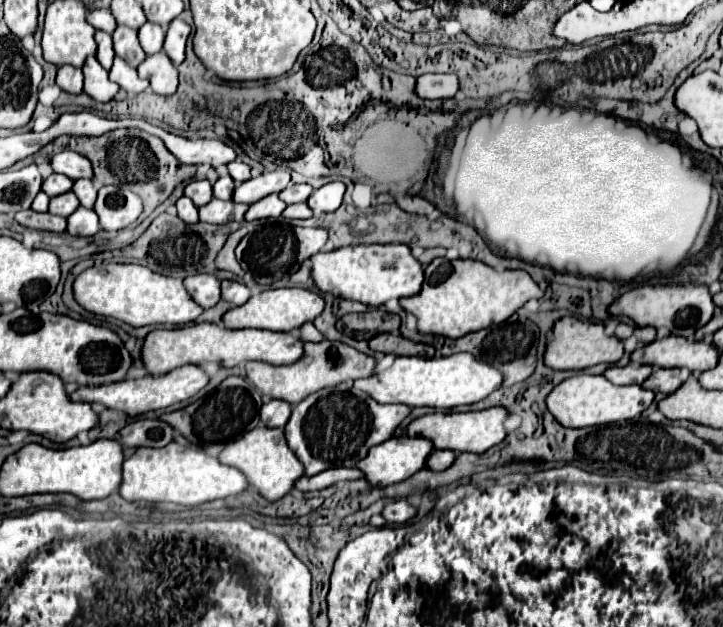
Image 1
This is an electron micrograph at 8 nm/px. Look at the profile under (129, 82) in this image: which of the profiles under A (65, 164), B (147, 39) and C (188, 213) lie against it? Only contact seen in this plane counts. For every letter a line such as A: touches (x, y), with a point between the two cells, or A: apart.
A: apart
B: apart
C: apart

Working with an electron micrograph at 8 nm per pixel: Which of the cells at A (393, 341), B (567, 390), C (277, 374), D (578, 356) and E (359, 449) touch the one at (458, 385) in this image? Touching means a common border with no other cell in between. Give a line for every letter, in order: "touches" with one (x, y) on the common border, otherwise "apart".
A: touches (417, 356)
B: apart
C: touches (365, 376)
D: apart
E: touches (376, 400)

